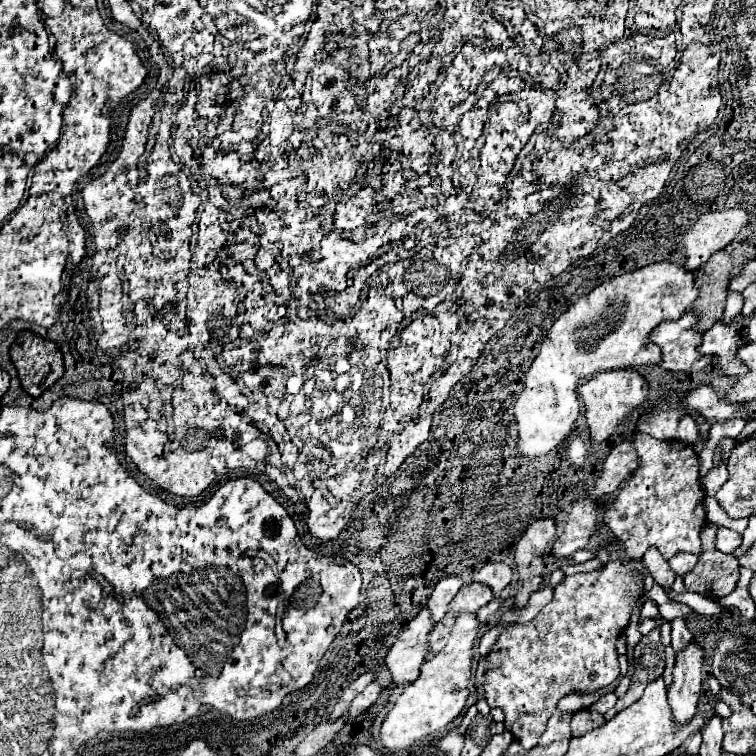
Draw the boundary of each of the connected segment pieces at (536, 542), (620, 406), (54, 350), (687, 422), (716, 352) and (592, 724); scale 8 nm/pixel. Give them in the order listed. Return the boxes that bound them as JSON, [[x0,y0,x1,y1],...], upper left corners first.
[[516,519,556,607],[580,369,648,445],[10,331,64,399],[676,415,698,443],[698,323,740,365],[572,709,606,737]]

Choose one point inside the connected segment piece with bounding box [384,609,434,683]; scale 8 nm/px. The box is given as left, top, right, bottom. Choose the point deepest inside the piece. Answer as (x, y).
(404, 659)

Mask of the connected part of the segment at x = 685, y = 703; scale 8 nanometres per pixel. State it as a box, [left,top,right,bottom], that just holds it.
[668,641,704,727]

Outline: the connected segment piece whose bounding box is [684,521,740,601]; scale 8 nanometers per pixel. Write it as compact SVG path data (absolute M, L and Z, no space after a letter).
M708 521L704 525L704 531L700 531L700 539L702 539L700 561L694 567L694 571L690 571L684 577L686 591L700 593L714 601L734 591L738 581L738 569L740 569L736 557L716 549L714 545L716 531L718 531L716 523Z

